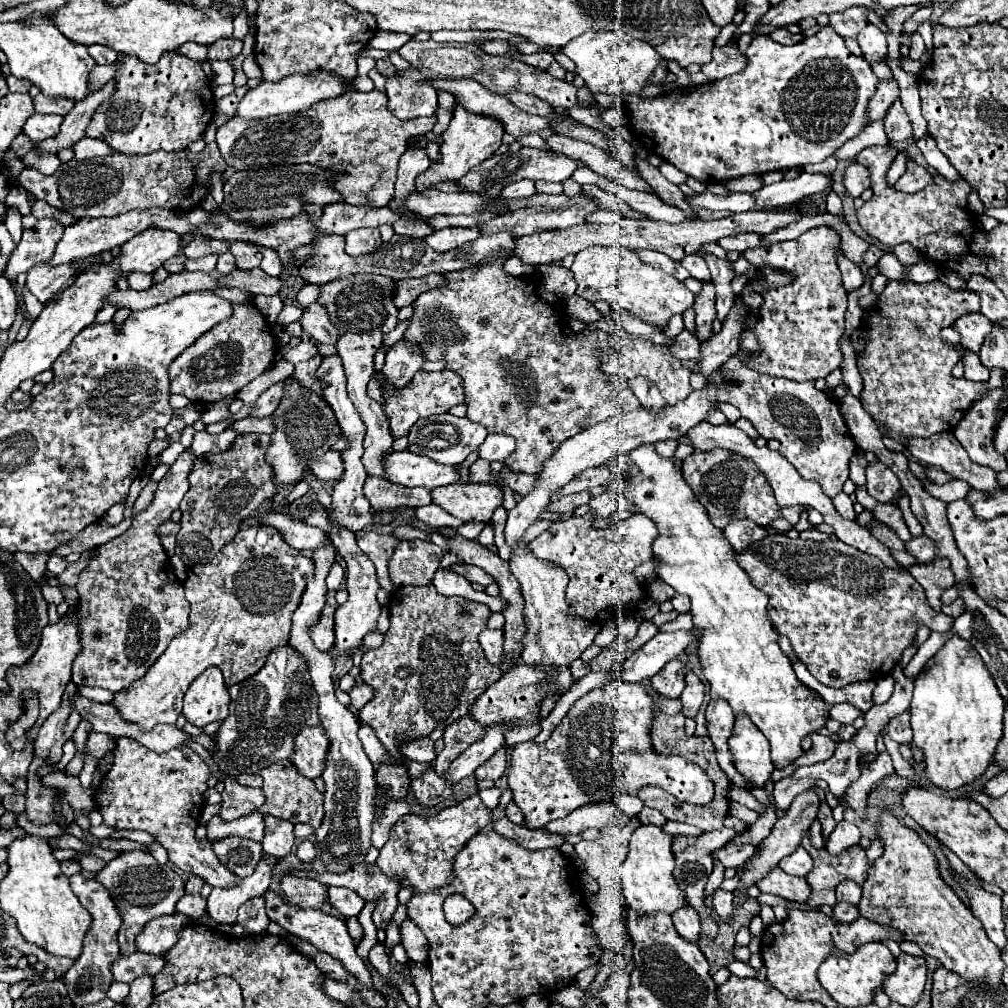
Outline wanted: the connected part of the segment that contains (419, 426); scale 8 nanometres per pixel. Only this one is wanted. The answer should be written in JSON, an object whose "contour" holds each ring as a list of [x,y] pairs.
{"contour":[[[451,413],[419,419],[407,435],[409,451],[413,451],[417,455],[425,455],[425,457],[439,461],[439,463],[449,463],[449,465],[463,463],[465,457],[485,441],[485,437],[487,437],[487,431],[481,425],[469,421],[467,417],[461,417],[461,419],[453,417]]]}

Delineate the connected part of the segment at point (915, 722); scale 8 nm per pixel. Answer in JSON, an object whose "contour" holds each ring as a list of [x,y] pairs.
{"contour":[[[953,635],[945,643],[945,647],[937,651],[933,659],[937,661],[933,661],[927,667],[925,675],[919,675],[913,689],[913,699],[911,699],[911,709],[909,709],[911,727],[913,727],[913,745],[923,751],[927,781],[933,783],[941,791],[955,791],[979,779],[991,765],[993,753],[1003,733],[1005,701],[999,695],[995,681],[989,675],[981,657],[975,651],[971,651],[969,641]]]}

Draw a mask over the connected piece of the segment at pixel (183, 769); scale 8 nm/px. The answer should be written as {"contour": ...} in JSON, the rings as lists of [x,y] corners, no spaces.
{"contour":[[[119,737],[115,763],[95,789],[95,807],[109,827],[151,833],[167,849],[169,861],[185,873],[203,877],[211,887],[231,887],[237,883],[237,875],[219,863],[209,841],[195,839],[195,829],[205,807],[203,793],[207,791],[209,777],[209,767],[189,747],[151,753],[151,749],[143,749],[143,745],[131,741],[131,737]]]}

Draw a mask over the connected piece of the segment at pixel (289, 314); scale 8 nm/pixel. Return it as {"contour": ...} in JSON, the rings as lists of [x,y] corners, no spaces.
{"contour":[[[292,304],[285,305],[277,317],[277,322],[279,325],[285,328],[290,323],[299,320],[302,313],[303,311],[297,306],[294,306]]]}

